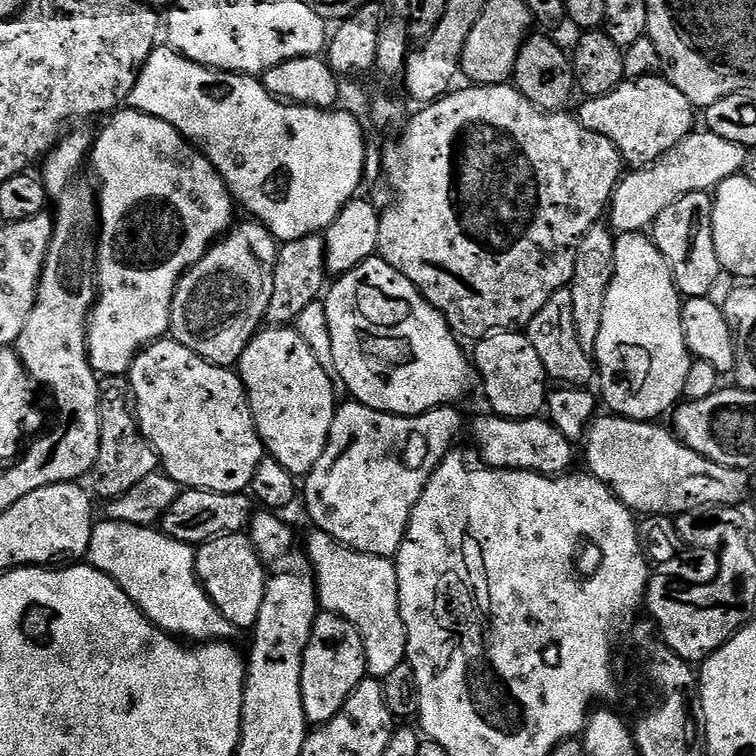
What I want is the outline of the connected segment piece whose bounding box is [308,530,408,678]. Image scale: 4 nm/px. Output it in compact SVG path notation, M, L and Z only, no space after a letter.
M312 530L308 536L308 560L316 581L318 604L323 611L348 620L358 630L366 650L368 676L383 678L408 659L406 626L400 613L398 574L389 557L375 556L347 548L330 534Z

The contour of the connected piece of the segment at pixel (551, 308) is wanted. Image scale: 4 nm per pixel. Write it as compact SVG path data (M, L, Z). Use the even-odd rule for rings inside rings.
M571 287L558 290L538 314L529 322L526 335L530 346L538 353L542 366L546 370L549 381L560 386L583 388L594 380L594 360L589 352L582 350L582 342L578 342L578 330L574 327L574 294Z

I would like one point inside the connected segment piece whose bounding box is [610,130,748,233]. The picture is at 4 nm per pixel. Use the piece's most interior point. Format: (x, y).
(699, 163)

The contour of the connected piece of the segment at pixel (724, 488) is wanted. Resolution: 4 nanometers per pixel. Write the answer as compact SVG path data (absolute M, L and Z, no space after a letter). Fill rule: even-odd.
M600 414L593 420L582 441L582 460L588 463L587 471L597 476L609 490L631 511L645 516L677 517L695 508L736 506L748 492L747 471L727 468L707 460L702 454L690 450L667 427L647 420L626 420L615 414Z

